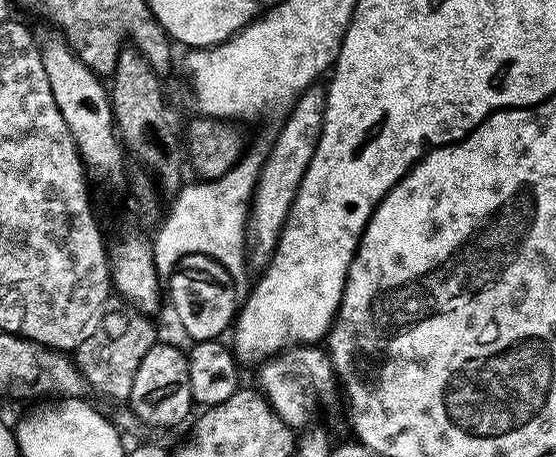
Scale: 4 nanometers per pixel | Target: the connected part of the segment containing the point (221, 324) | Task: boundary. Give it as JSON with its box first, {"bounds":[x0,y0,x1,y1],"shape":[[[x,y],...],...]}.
{"bounds":[166,255,238,342],"shape":[[[186,255],[173,269],[171,277],[166,281],[166,293],[172,296],[172,309],[180,320],[180,325],[192,336],[193,342],[215,341],[221,336],[224,328],[227,330],[233,324],[238,312],[238,297],[236,301],[237,282],[222,268],[217,261],[206,255]]]}

